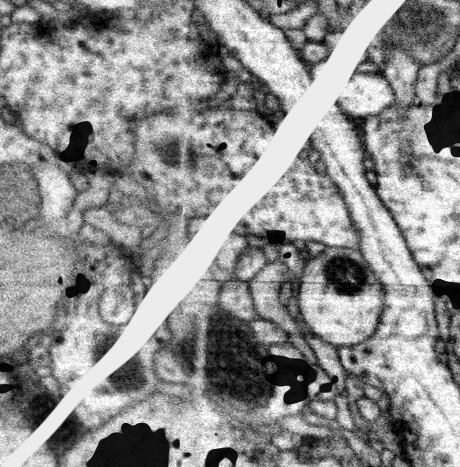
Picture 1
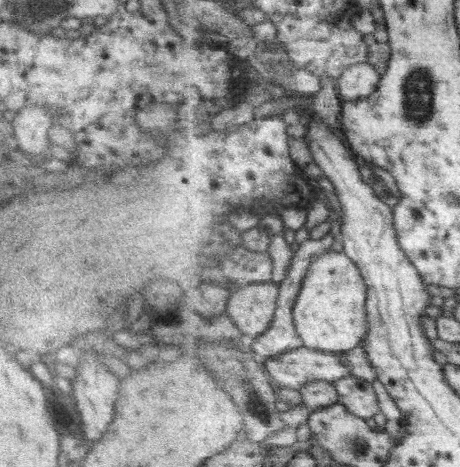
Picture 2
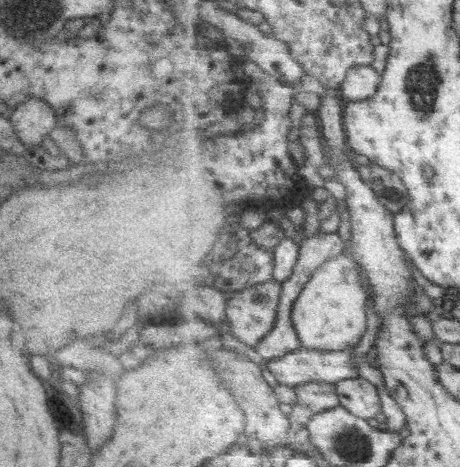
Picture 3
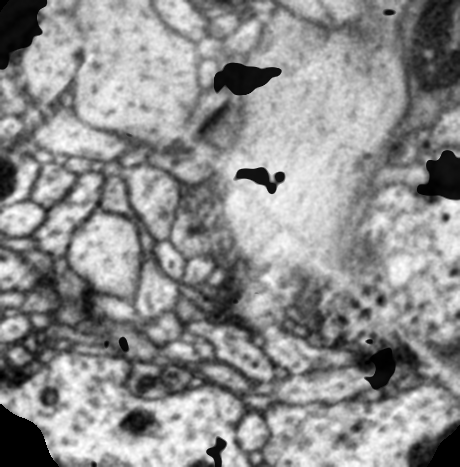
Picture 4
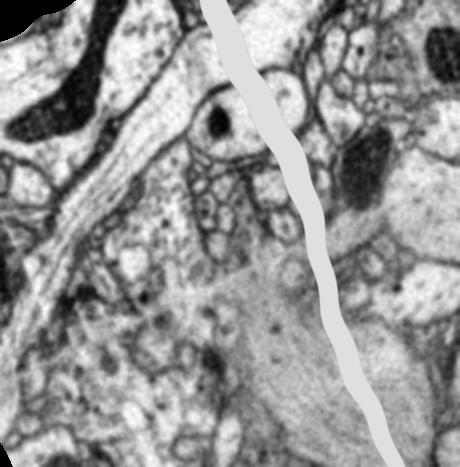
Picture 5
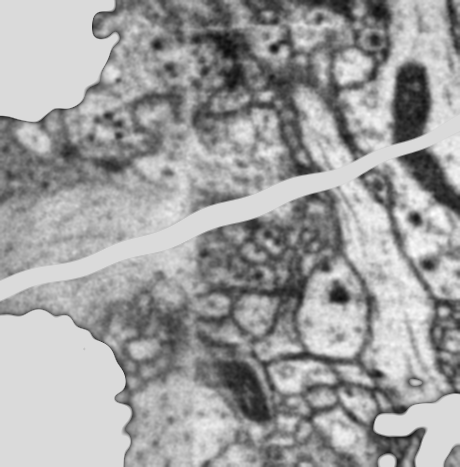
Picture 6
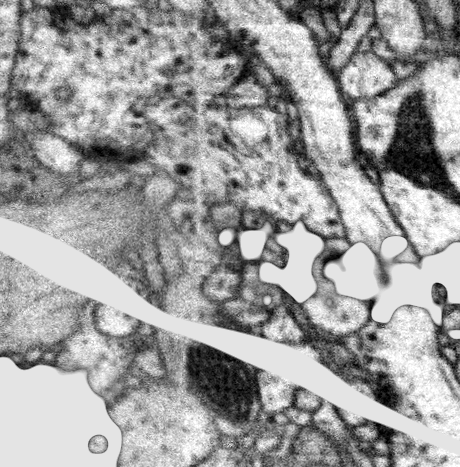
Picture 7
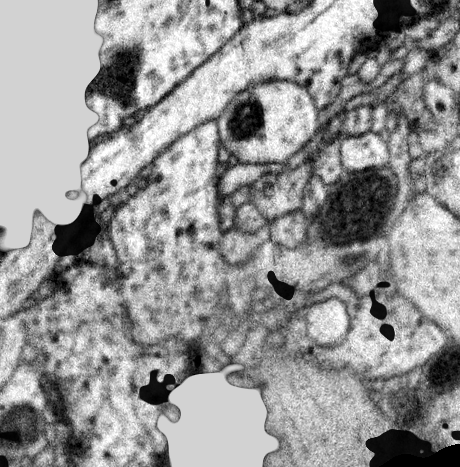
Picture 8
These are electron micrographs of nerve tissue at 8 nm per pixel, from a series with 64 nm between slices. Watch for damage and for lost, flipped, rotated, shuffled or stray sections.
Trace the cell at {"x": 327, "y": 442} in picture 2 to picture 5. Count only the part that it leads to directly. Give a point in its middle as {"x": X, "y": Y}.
{"x": 363, "y": 46}

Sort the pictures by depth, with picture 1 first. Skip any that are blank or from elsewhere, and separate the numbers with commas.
1, 8, 7, 5, 6, 2, 3, 4

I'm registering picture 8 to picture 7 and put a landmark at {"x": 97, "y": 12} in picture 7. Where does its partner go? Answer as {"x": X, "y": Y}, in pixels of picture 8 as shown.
{"x": 55, "y": 416}

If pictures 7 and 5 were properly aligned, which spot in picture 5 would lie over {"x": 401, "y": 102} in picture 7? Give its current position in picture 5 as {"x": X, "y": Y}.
{"x": 33, "y": 143}

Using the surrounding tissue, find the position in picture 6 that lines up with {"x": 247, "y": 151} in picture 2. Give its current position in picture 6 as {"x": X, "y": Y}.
{"x": 243, "y": 140}

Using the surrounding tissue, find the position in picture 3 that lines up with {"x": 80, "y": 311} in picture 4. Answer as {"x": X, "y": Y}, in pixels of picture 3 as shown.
{"x": 388, "y": 292}

